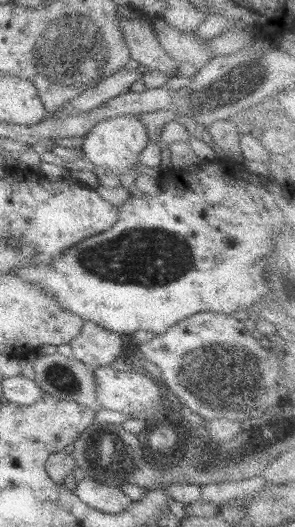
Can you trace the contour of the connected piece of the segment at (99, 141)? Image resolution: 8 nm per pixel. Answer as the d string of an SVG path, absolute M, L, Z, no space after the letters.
M119 115L107 117L103 121L97 121L89 129L89 133L83 137L80 150L85 154L84 158L101 167L106 174L116 175L136 170L139 164L139 153L147 146L148 136L143 123L135 115Z

